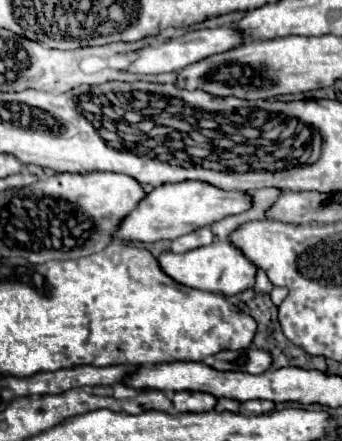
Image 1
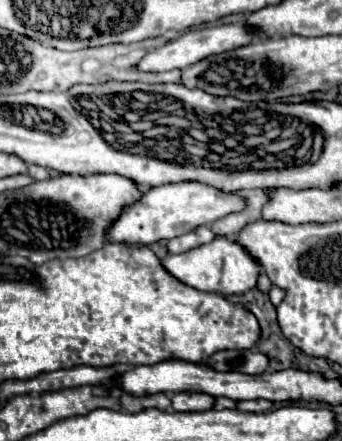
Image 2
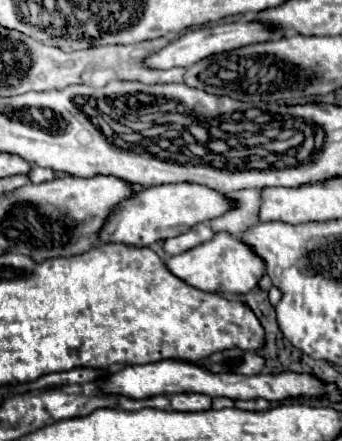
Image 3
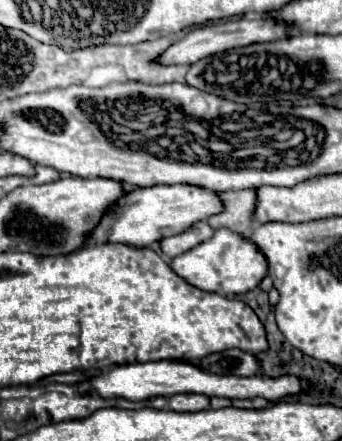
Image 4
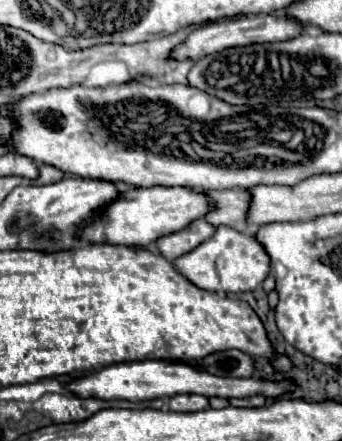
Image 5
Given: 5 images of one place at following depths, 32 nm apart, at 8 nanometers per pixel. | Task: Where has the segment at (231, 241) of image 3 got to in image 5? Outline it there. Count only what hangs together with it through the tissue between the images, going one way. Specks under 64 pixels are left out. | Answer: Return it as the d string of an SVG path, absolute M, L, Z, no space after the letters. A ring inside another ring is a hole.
M220 226L210 240L200 244L200 248L194 248L192 252L188 252L188 256L180 256L180 260L174 260L174 268L202 290L238 294L254 290L262 284L262 280L270 272L270 258L254 236L236 232L228 226Z

